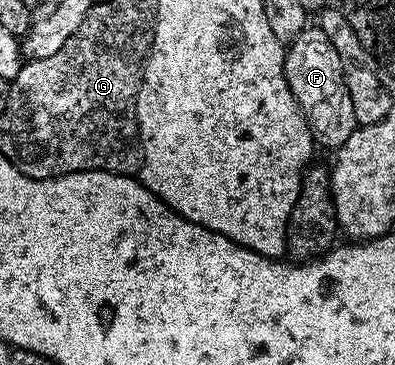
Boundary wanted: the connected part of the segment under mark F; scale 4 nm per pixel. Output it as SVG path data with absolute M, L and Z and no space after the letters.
M307 27L285 46L282 63L286 82L298 104L298 110L306 116L315 146L322 148L323 145L330 151L336 151L358 125L352 111L352 99L348 99L348 87L344 83L344 71L340 67L340 55L336 55L336 47L328 43L328 35L324 35L322 29Z

